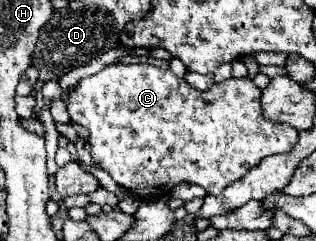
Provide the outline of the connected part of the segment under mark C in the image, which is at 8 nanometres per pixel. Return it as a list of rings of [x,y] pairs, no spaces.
[[[111,63],[111,65],[107,65],[97,75],[81,79],[77,87],[65,91],[65,95],[63,95],[63,101],[67,103],[67,111],[71,115],[71,121],[83,125],[89,131],[91,155],[93,155],[95,165],[101,167],[103,171],[107,171],[111,175],[111,179],[119,187],[131,191],[135,197],[151,197],[151,191],[155,191],[157,195],[167,195],[177,183],[183,183],[183,181],[201,185],[209,195],[219,195],[229,183],[239,181],[241,177],[245,177],[245,173],[249,169],[257,167],[257,163],[261,163],[261,159],[265,159],[269,155],[279,155],[279,153],[289,151],[289,147],[293,147],[297,143],[297,131],[293,127],[285,125],[285,123],[269,123],[269,119],[265,119],[261,115],[261,101],[259,99],[261,99],[261,91],[257,89],[257,85],[251,79],[235,79],[235,77],[231,77],[231,79],[227,79],[223,83],[215,83],[211,89],[199,91],[199,89],[193,89],[183,77],[173,75],[171,69],[159,69],[159,67],[153,67],[153,65],[125,65],[125,63]]]

